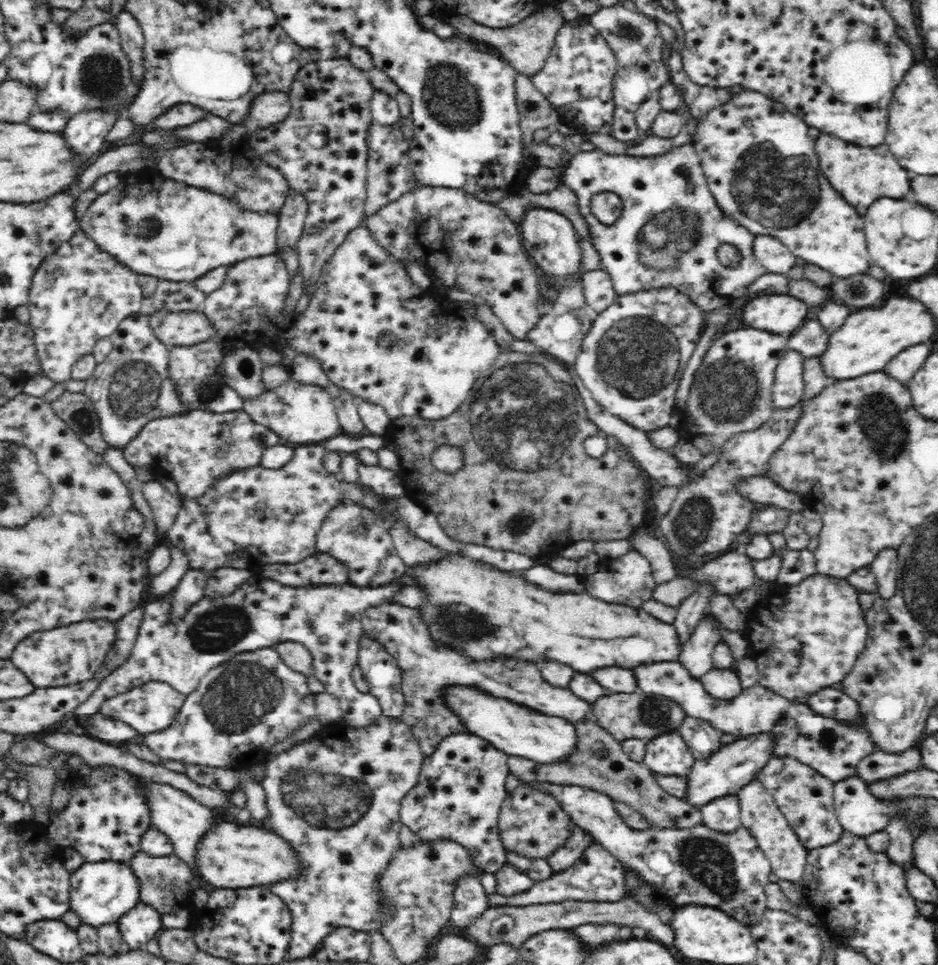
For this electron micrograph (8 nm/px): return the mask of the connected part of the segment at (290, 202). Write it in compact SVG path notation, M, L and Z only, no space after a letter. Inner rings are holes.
M292 189L287 192L283 207L279 212L279 226L277 234L277 252L284 245L296 247L298 237L301 235L303 220L308 208L308 199L302 191Z

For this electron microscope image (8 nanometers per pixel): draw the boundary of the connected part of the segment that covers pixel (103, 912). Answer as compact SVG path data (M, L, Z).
M84 861L69 873L69 910L82 924L101 927L114 924L138 904L138 883L127 863L116 861Z

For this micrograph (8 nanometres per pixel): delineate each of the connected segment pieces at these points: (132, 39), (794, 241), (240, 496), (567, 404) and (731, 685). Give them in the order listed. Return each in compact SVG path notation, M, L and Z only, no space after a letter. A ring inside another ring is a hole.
M124 8L116 14L112 21L120 34L121 46L129 56L131 64L133 64L131 70L133 70L134 81L140 86L142 76L144 76L144 67L142 67L142 52L144 50L142 27L136 17Z
M744 90L729 102L706 113L699 120L691 142L700 155L712 196L722 211L754 234L778 237L800 262L816 263L838 278L866 274L873 264L864 232L864 217L840 196L824 176L815 153L814 139L808 136L808 128L802 117L788 112L780 102L760 92Z
M315 444L297 445L294 450L294 458L278 469L254 466L232 472L226 480L216 482L211 494L206 494L197 500L181 500L181 508L176 517L175 524L168 532L168 538L172 545L183 548L190 558L190 568L219 569L234 567L249 567L252 577L262 575L262 563L298 563L317 554L317 536L330 509L339 503L340 499L354 499L354 501L372 507L382 515L383 506L377 502L377 498L369 492L363 492L355 484L349 484L338 478L338 475L328 472L323 465L325 452L320 450L318 464L306 462L306 468L318 468L318 478L334 478L334 482L310 482L302 478L302 448L310 448L312 460L314 460Z
M500 351L494 364L488 368L484 376L479 381L476 390L472 390L469 398L462 403L450 416L443 419L430 420L418 415L394 417L387 426L388 431L383 433L385 442L393 445L393 455L399 457L398 475L405 486L405 495L425 507L432 513L441 528L450 538L467 544L488 545L492 549L501 549L522 553L529 557L551 556L558 554L559 549L564 545L572 544L577 540L606 541L627 539L627 536L644 524L646 515L646 484L644 478L638 474L638 466L634 462L626 445L620 443L616 436L606 435L607 449L600 458L593 458L588 455L584 448L584 441L590 436L598 436L602 432L590 419L587 418L585 406L578 398L578 392L574 387L574 380L566 372L561 362L550 360L542 354L522 354L516 351ZM440 444L458 445L464 449L464 468L458 470L456 474L443 474L438 472L430 462L430 453Z
M712 669L699 678L704 690L714 700L732 700L742 692L738 675L730 669Z

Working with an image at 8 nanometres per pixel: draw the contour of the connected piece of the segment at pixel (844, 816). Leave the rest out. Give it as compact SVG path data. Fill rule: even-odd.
M857 775L833 782L833 798L842 828L856 836L884 831L892 815L890 803L870 794L867 782Z

